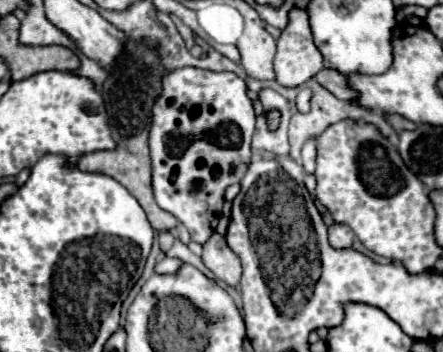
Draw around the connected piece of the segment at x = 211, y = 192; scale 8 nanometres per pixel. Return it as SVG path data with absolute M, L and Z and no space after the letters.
M180 67L162 75L162 93L152 105L152 125L148 135L152 157L152 185L156 203L172 213L190 233L192 241L204 245L218 225L224 205L224 191L230 183L240 183L246 175L252 157L252 135L256 113L248 97L246 81L236 73L216 73L198 67Z

